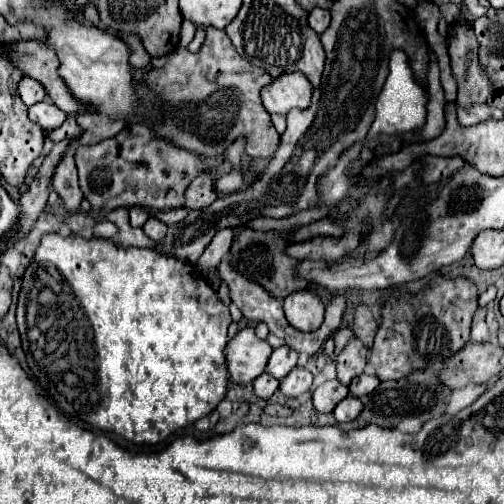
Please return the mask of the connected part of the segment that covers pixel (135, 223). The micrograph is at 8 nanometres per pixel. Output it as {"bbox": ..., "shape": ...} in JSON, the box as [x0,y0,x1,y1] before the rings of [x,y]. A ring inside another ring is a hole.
{"bbox":[129,207,149,227],"shape":[[[131,207],[129,215],[131,215],[131,227],[143,227],[143,223],[149,219],[149,211],[143,207]]]}

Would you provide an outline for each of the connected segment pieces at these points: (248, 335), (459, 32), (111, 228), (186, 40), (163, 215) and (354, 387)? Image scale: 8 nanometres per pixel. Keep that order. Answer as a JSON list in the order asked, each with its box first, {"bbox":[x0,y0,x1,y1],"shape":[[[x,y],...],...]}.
[{"bbox":[225,327,271,385],"shape":[[[251,327],[241,329],[225,347],[225,359],[231,379],[239,385],[251,383],[265,371],[271,353],[271,345],[265,339],[257,339]]]},{"bbox":[449,25,493,109],"shape":[[[455,25],[455,33],[449,39],[449,57],[457,81],[457,107],[463,109],[469,109],[473,103],[485,103],[493,91],[493,83],[479,66],[477,50],[473,29],[461,29]]]},{"bbox":[93,219,117,239],"shape":[[[103,219],[103,221],[99,221],[99,223],[95,225],[93,235],[95,235],[95,237],[101,237],[101,239],[113,239],[113,237],[117,235],[117,225],[111,223],[111,221],[107,221],[107,219]]]},{"bbox":[179,21,195,47],"shape":[[[183,21],[181,37],[179,37],[179,47],[187,47],[193,37],[195,37],[195,25],[191,21]]]},{"bbox":[157,208,188,225],"shape":[[[176,208],[167,212],[159,212],[157,218],[167,225],[174,225],[179,221],[183,221],[187,217],[188,212],[186,208]]]},{"bbox":[349,373,379,397],"shape":[[[363,373],[361,377],[355,377],[349,385],[349,391],[353,397],[363,397],[363,395],[369,395],[375,387],[379,385],[379,379],[375,375],[367,375]]]}]

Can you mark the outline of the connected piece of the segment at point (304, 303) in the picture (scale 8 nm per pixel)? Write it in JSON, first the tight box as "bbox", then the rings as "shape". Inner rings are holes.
{"bbox":[283,291,325,331],"shape":[[[297,291],[287,295],[283,309],[287,321],[299,331],[315,331],[323,323],[325,305],[313,291]]]}

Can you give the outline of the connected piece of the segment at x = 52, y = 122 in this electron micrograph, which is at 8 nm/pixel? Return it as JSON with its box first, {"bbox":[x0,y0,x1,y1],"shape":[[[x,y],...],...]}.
{"bbox":[29,101,67,131],"shape":[[[41,101],[41,103],[35,103],[33,107],[29,107],[29,119],[39,123],[45,131],[61,127],[65,117],[67,115],[61,109],[57,109],[55,105],[51,105],[49,101]]]}

